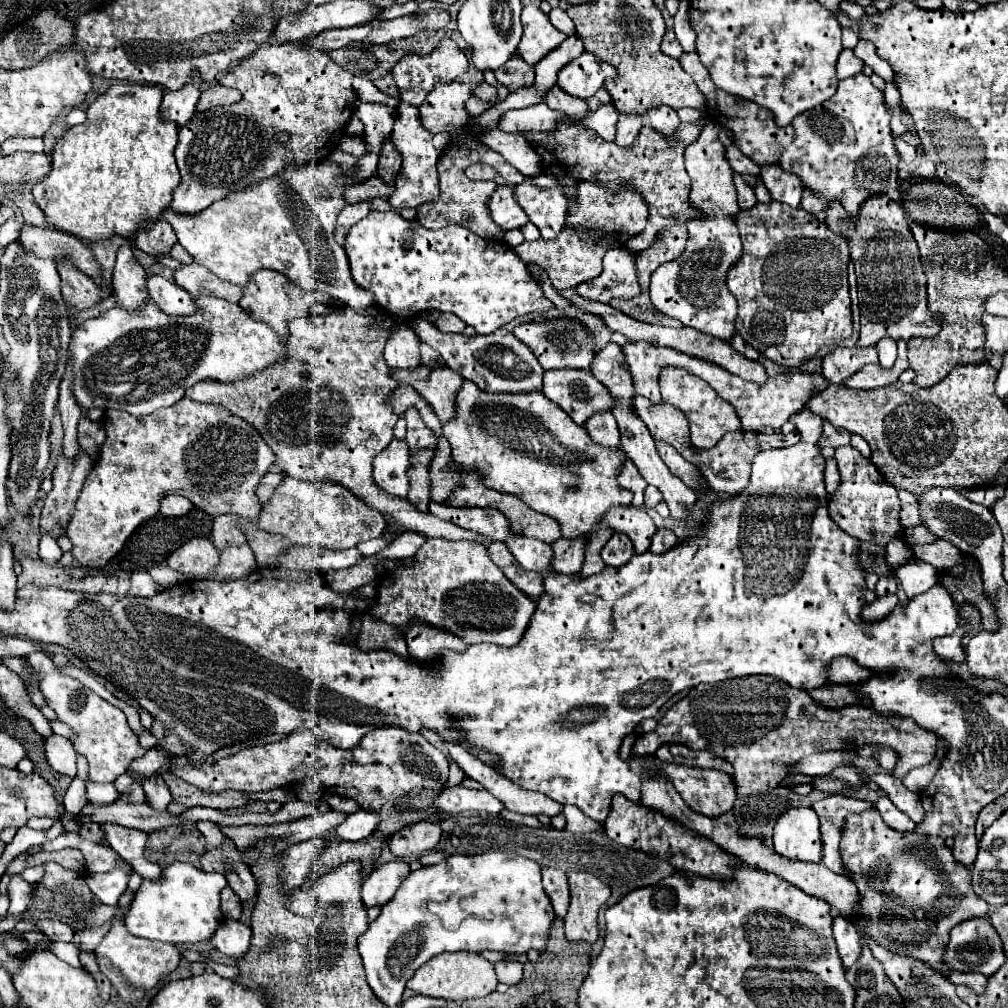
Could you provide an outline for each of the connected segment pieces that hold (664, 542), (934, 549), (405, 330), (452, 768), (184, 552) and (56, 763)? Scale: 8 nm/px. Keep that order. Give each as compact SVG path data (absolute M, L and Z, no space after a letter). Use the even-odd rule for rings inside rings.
M661 528L661 530L657 530L657 534L653 536L651 552L653 552L653 554L663 554L663 552L671 550L675 544L677 544L677 536L675 536L671 530Z
M937 540L933 544L925 544L925 546L913 546L913 554L919 560L925 560L929 564L933 564L937 570L947 570L951 566L955 566L963 556L959 554L959 550L947 542L947 540Z
M401 324L391 332L383 350L383 358L391 368L419 366L419 338L411 326Z
M451 760L451 762L449 762L449 782L447 782L447 786L455 786L455 784L459 784L463 778L465 778L465 772L461 770L461 766L459 766L455 760Z
M193 538L175 550L167 564L187 578L211 578L215 574L215 566L219 564L219 552L210 539Z
M51 734L51 736L45 738L43 748L45 748L47 760L49 760L53 770L75 778L75 774L77 774L77 764L75 764L77 754L75 754L71 742L67 742L67 738Z

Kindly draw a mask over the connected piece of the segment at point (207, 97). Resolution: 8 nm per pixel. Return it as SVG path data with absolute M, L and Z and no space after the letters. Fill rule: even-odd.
M213 84L209 86L203 94L201 94L201 100L197 104L197 112L205 112L213 106L225 106L225 104L235 104L241 100L241 94L239 90L235 88L227 88L227 86L221 86L221 84Z

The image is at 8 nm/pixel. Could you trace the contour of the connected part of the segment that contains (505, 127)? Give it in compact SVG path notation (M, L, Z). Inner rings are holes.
M547 104L529 106L523 110L509 110L499 120L499 130L503 132L551 132L555 130L555 120L565 118L561 112L547 108Z

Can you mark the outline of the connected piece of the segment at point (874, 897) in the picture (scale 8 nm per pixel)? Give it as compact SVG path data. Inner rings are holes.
M873 808L865 810L863 814L847 816L847 822L843 824L839 852L851 882L855 882L859 896L863 898L863 902L859 902L859 910L855 910L855 914L859 914L859 926L863 926L863 932L871 934L871 938L879 942L879 946L883 946L885 950L895 950L897 954L919 958L923 964L939 970L939 974L947 978L951 968L943 962L943 946L947 946L951 928L963 920L987 916L989 904L973 892L969 870L955 862L951 848L945 846L943 838L891 830L883 822L881 814Z

